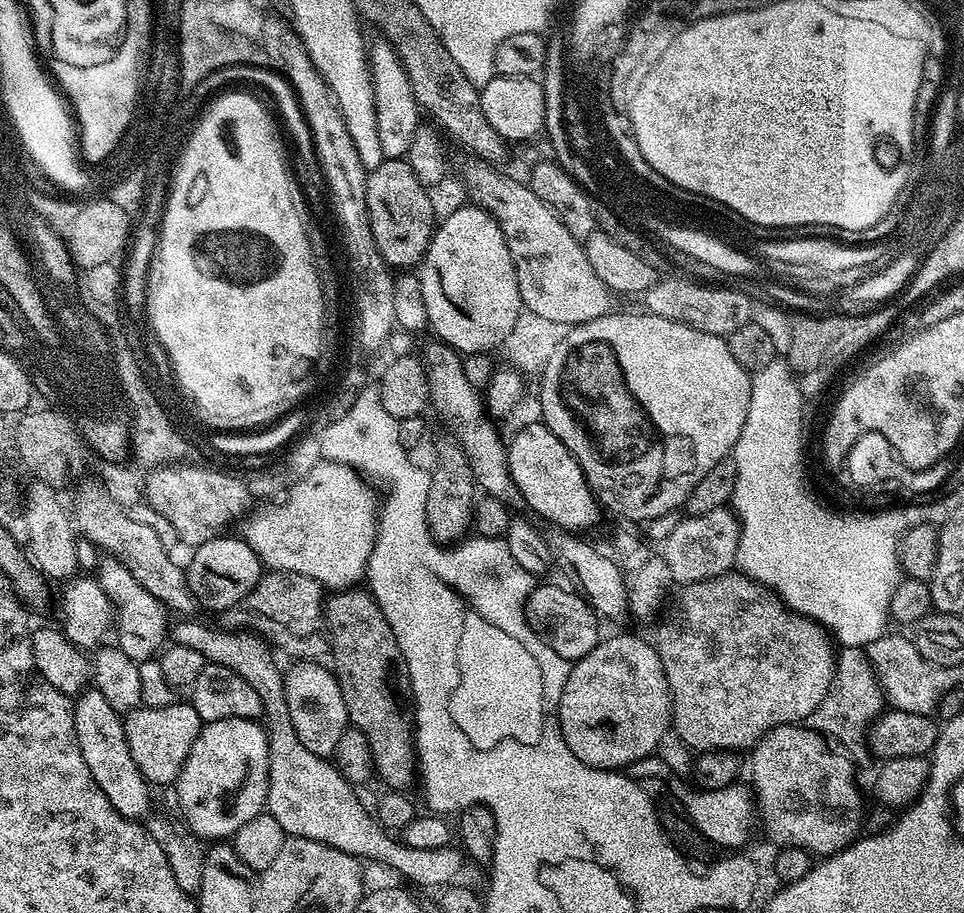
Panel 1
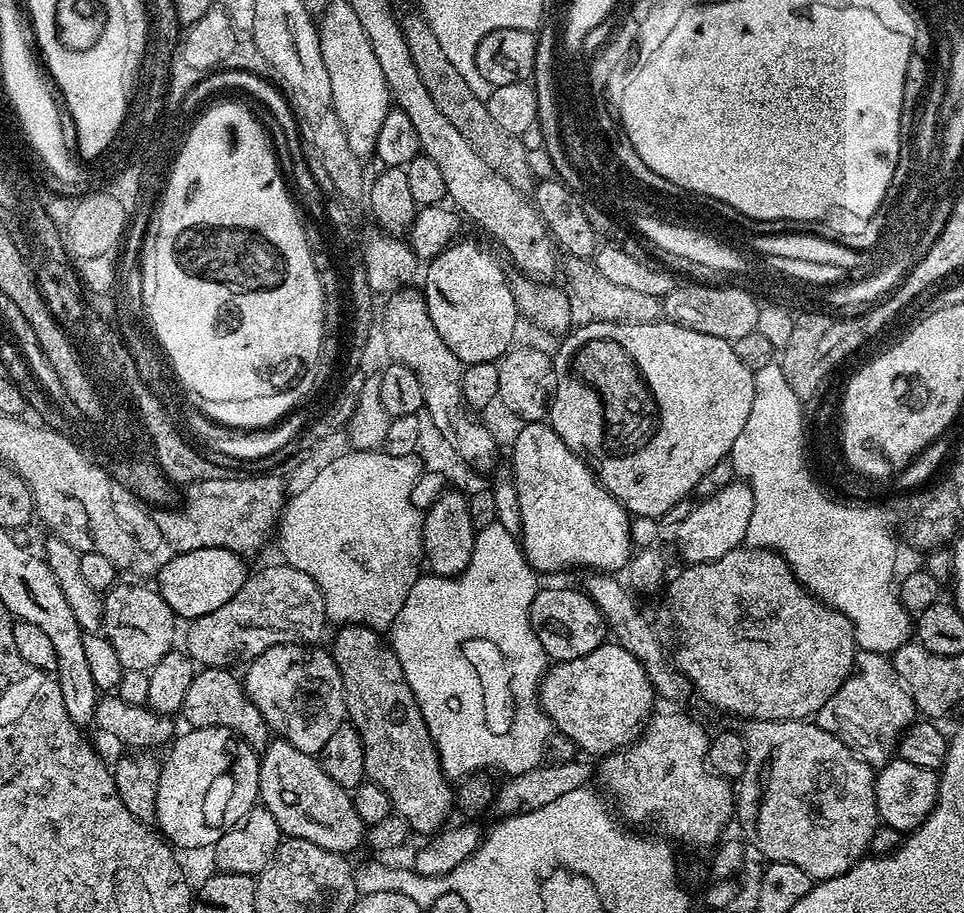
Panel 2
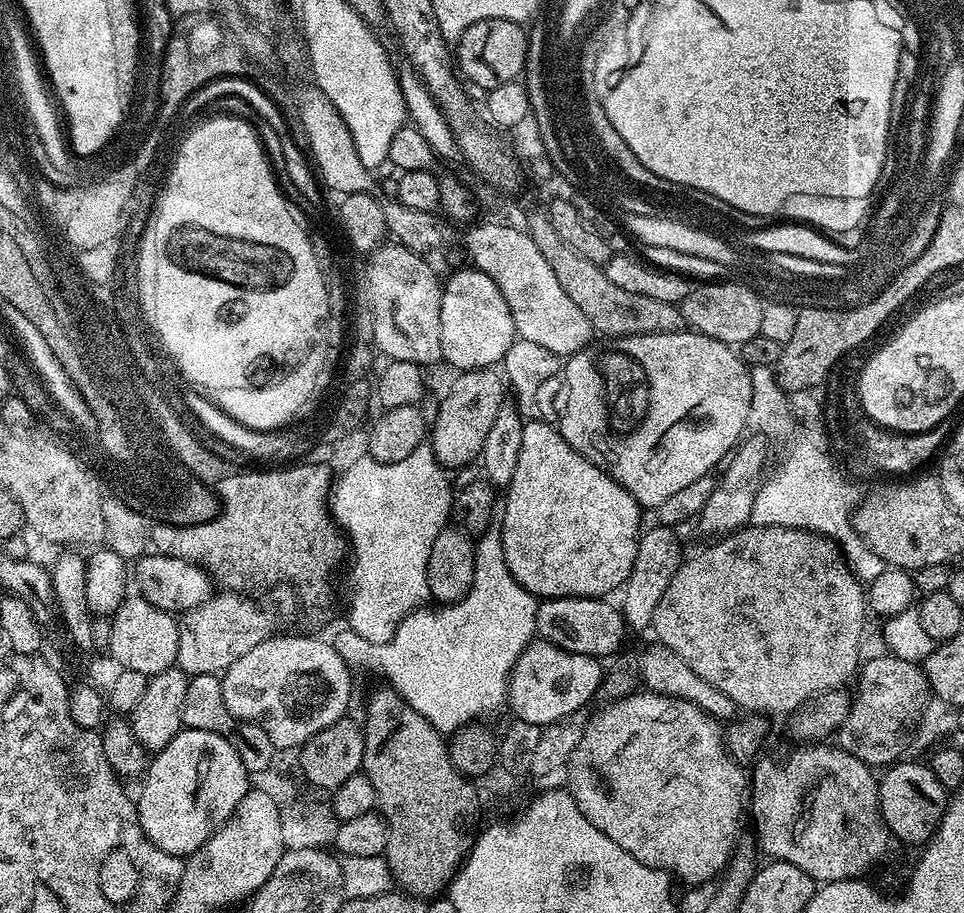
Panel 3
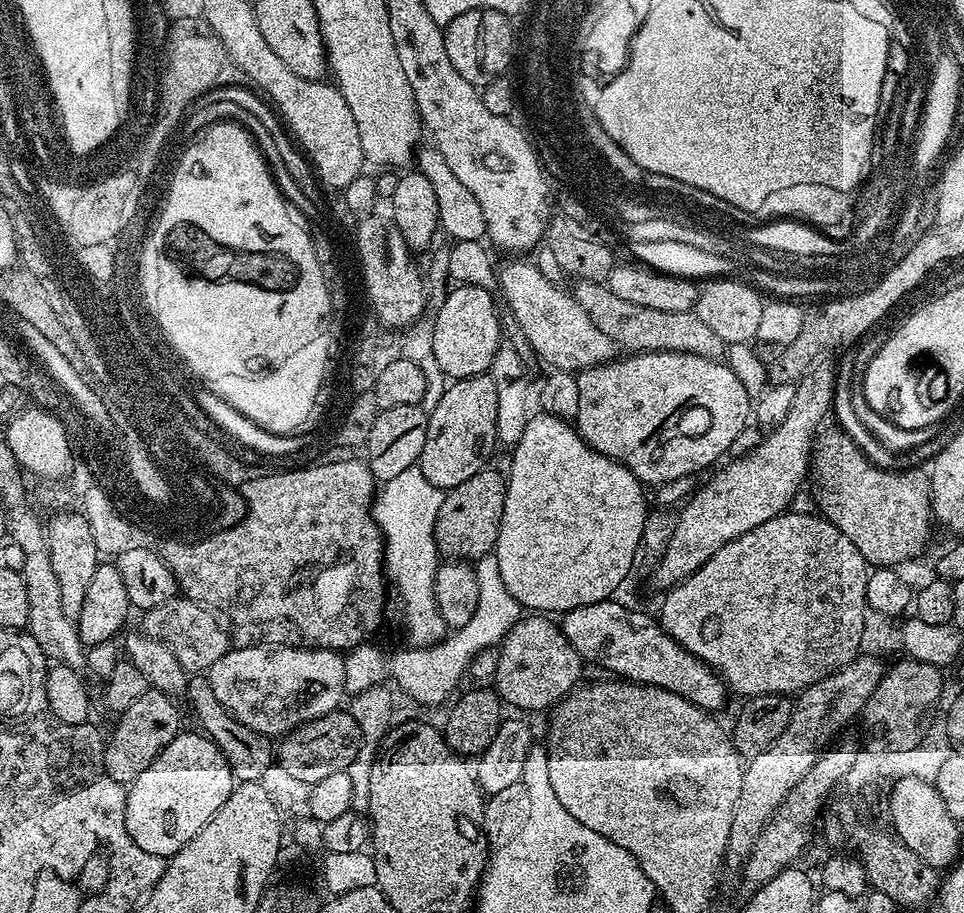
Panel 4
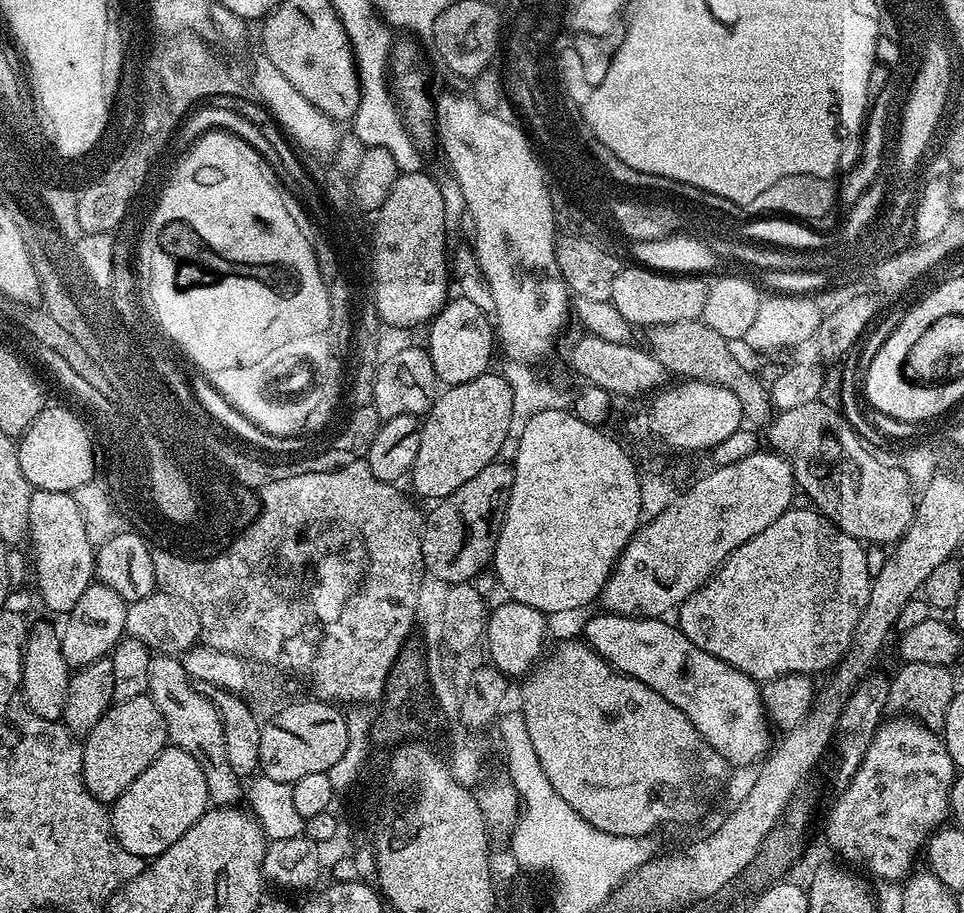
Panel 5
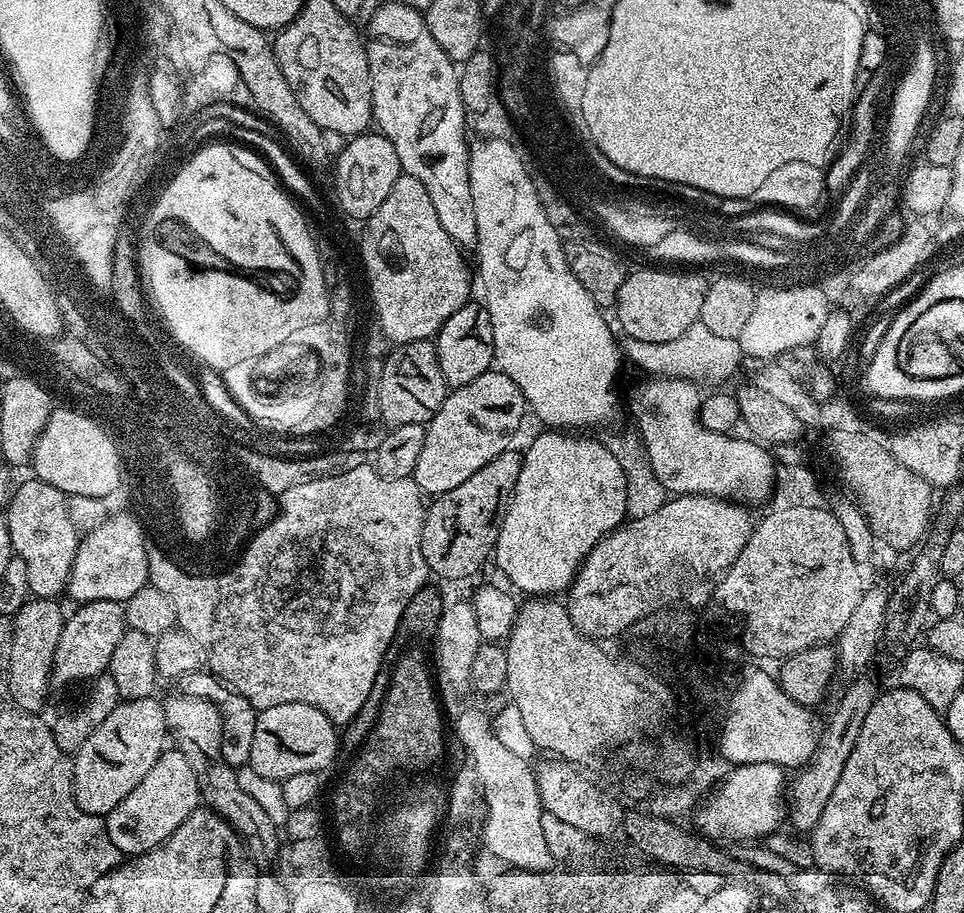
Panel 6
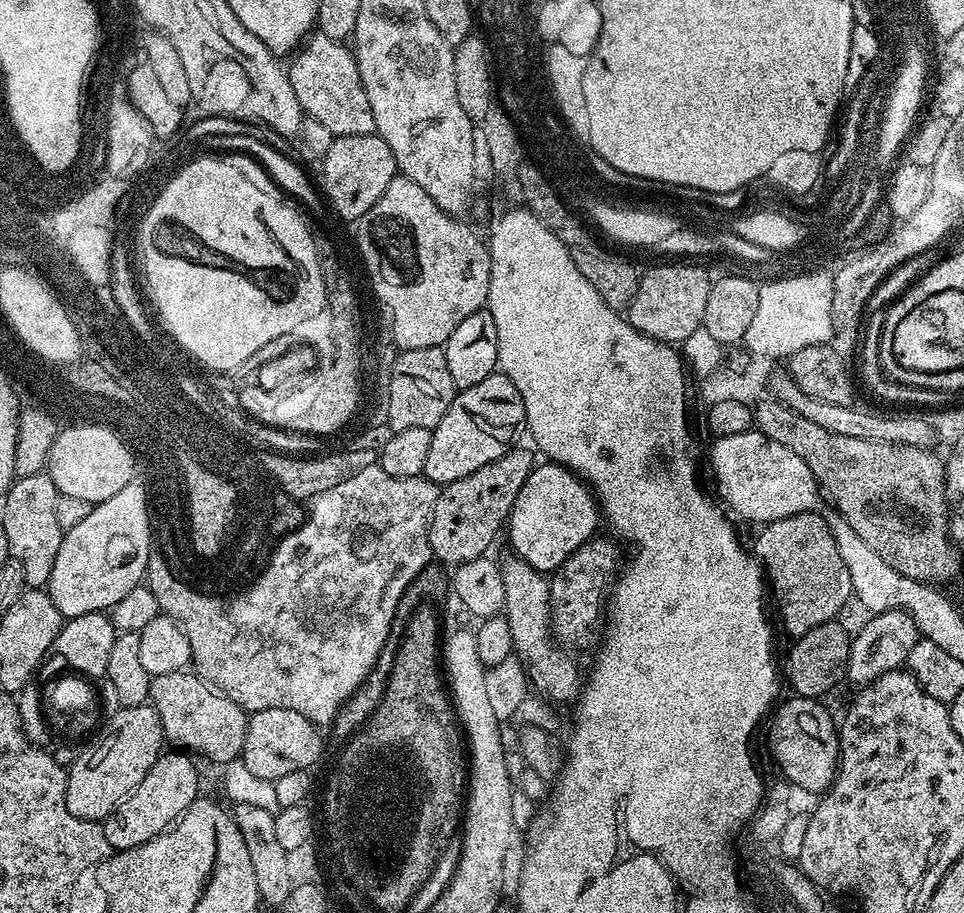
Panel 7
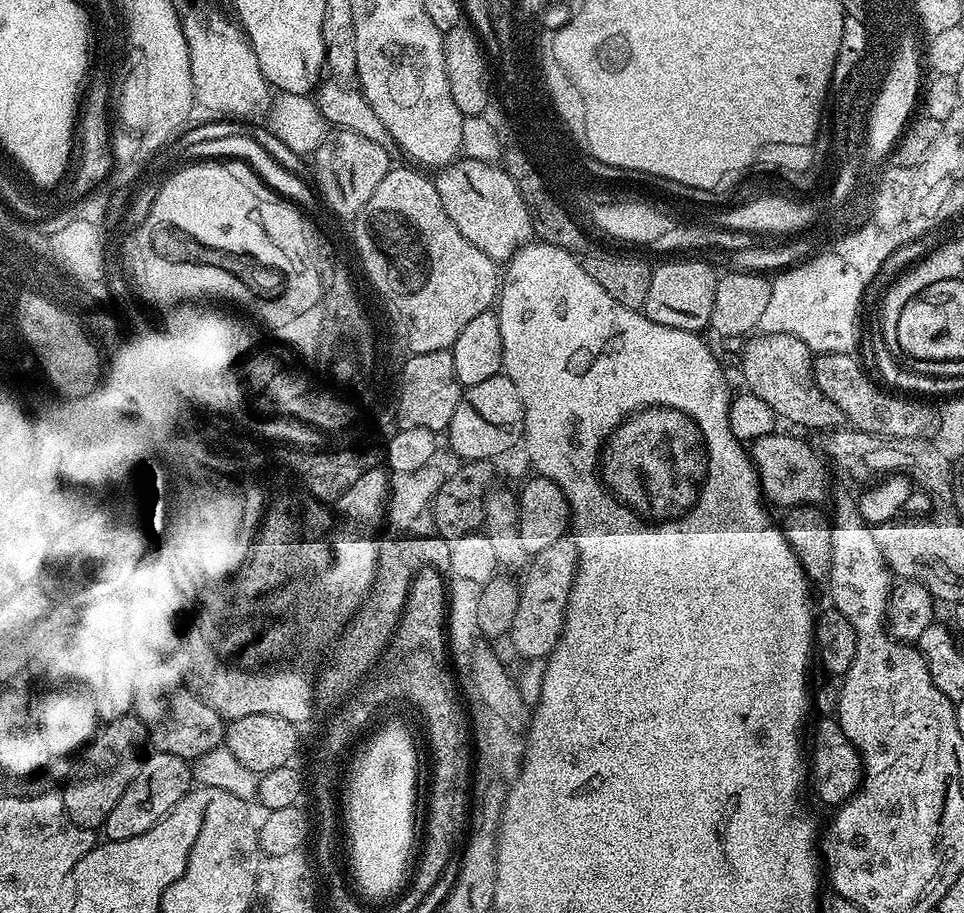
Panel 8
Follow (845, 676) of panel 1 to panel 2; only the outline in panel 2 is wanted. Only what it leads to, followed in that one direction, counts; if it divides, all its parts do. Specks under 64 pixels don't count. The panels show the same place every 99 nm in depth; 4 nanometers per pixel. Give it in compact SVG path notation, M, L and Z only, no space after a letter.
M857 651L852 673L838 686L830 703L823 704L814 717L819 728L831 729L832 716L840 723L839 731L851 749L873 770L885 768L898 752L905 730L917 719L916 704L908 688L900 681L891 659L882 652Z

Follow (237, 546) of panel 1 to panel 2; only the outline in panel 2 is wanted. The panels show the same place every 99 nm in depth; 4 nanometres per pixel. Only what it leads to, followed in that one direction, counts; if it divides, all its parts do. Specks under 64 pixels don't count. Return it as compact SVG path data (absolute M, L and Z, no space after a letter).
M199 548L193 552L182 552L171 557L160 568L156 576L154 588L160 593L166 605L169 606L181 621L191 622L218 610L244 585L246 571L237 553L228 548Z

